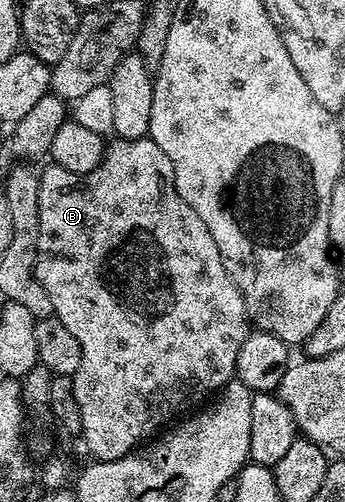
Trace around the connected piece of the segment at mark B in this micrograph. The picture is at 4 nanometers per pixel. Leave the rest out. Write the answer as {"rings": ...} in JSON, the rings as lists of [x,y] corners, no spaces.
{"rings":[[[116,138],[113,141],[113,144],[111,141],[105,147],[104,157],[99,166],[86,174],[74,174],[70,170],[62,170],[62,166],[53,163],[49,163],[48,168],[41,167],[38,172],[40,233],[36,255],[36,277],[38,282],[42,282],[42,290],[46,290],[46,295],[50,298],[52,315],[59,318],[62,326],[66,326],[66,330],[70,330],[74,338],[78,338],[78,346],[82,350],[82,362],[76,375],[72,377],[72,385],[80,415],[78,436],[79,439],[84,439],[84,448],[92,455],[89,457],[93,461],[122,458],[137,446],[143,445],[153,434],[159,433],[169,422],[195,409],[197,407],[195,404],[199,400],[207,401],[213,394],[219,393],[225,384],[229,384],[234,379],[238,350],[242,348],[242,342],[246,342],[250,331],[246,302],[232,279],[226,274],[226,266],[222,266],[222,254],[218,254],[218,246],[215,245],[214,238],[210,238],[210,230],[206,230],[202,218],[198,218],[198,214],[194,214],[194,210],[186,206],[182,194],[178,194],[174,186],[174,166],[170,166],[170,158],[166,158],[166,154],[158,150],[158,146],[151,138],[142,140]]]}

